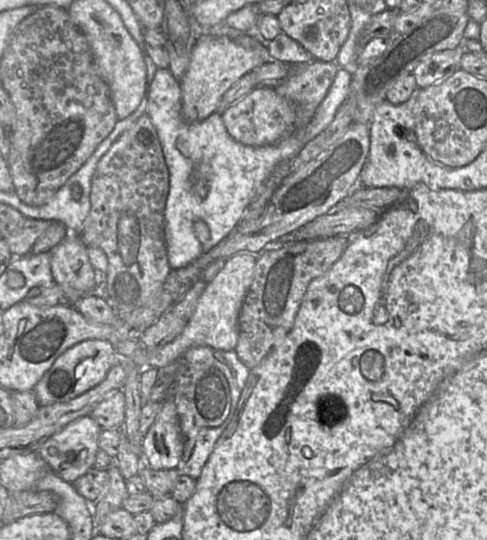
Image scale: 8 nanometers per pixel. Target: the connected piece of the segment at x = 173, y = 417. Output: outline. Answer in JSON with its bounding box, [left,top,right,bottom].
[142,395,184,470]

